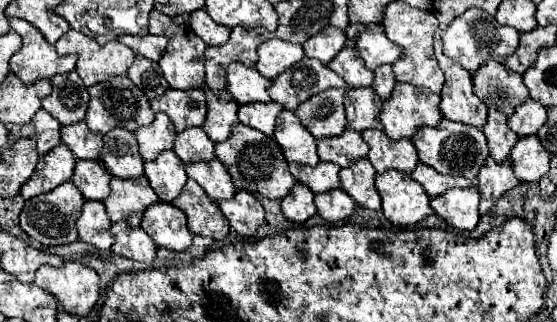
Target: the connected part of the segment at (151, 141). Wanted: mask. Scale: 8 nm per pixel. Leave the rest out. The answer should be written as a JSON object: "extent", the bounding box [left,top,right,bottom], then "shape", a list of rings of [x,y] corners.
{"extent":[136,112,176,160],"shape":[[[158,112],[156,120],[136,132],[136,140],[140,146],[140,154],[144,160],[154,160],[160,152],[172,150],[176,140],[176,130],[172,128],[172,120]]]}

